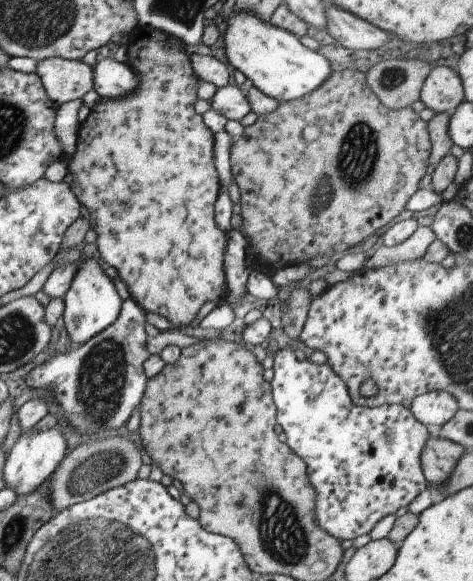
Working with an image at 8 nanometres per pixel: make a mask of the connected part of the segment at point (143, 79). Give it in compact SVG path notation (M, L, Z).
M136 26L131 30L130 38L126 44L127 64L132 68L132 72L138 78L138 86L120 96L120 98L99 98L98 102L90 108L90 114L77 126L77 137L73 153L68 160L68 174L72 176L68 188L74 194L79 206L84 206L88 210L88 222L90 228L96 234L96 248L104 264L112 267L120 280L124 282L129 292L129 298L133 299L141 309L146 312L155 312L162 318L176 326L190 324L194 316L200 310L202 304L218 304L223 302L222 292L226 286L224 278L224 268L222 268L222 258L224 258L224 246L226 246L225 232L216 228L214 224L214 202L216 200L219 188L218 176L214 168L214 155L212 152L212 132L204 126L202 117L194 111L194 102L196 102L196 90L200 84L198 78L194 76L188 55L184 51L182 41L168 36L164 32L152 30L152 28L140 28Z

